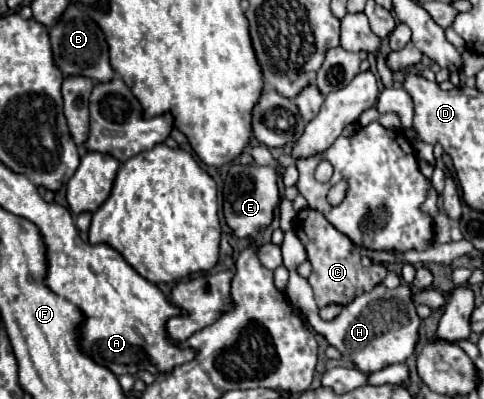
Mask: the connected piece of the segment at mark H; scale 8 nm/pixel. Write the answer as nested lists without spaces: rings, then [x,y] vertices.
[[[293,230],[285,233],[280,247],[283,263],[290,268],[288,269],[290,276],[288,286],[286,286],[286,296],[294,304],[296,312],[300,312],[300,316],[304,316],[306,322],[318,334],[322,334],[338,352],[348,352],[354,368],[358,368],[364,374],[372,374],[372,372],[382,370],[382,368],[386,368],[390,364],[400,364],[408,356],[414,354],[414,346],[418,342],[420,318],[416,314],[416,304],[410,300],[410,294],[412,294],[410,288],[400,284],[398,288],[388,290],[386,286],[378,284],[370,292],[366,292],[366,294],[358,296],[356,300],[352,300],[350,304],[346,304],[342,308],[342,312],[334,320],[324,322],[318,316],[316,302],[312,300],[310,284],[306,282],[306,278],[298,276],[298,272],[296,272],[296,266],[300,264],[298,261],[307,259],[305,248],[302,242],[299,242],[300,239],[294,234]]]

